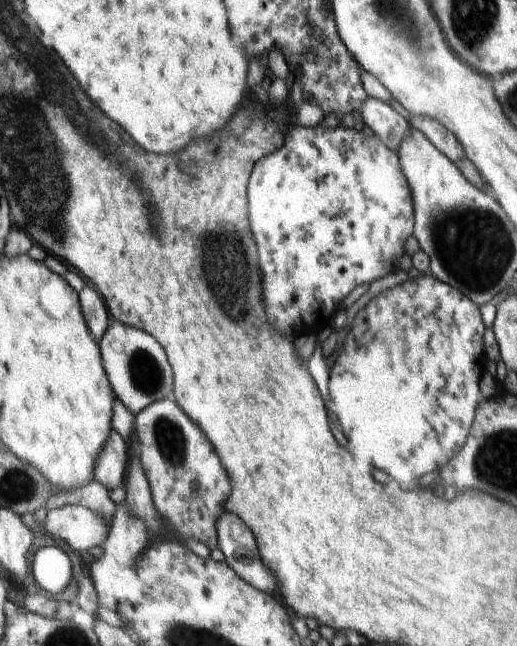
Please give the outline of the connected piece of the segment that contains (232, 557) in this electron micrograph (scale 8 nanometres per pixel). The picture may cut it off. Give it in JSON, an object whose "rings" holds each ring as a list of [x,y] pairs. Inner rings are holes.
{"rings":[[[226,510],[216,520],[215,526],[225,562],[251,586],[278,596],[275,574],[263,564],[249,527],[236,514]]]}

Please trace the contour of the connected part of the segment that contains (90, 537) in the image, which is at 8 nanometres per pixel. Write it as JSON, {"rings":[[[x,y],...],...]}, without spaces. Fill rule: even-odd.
{"rings":[[[79,505],[48,510],[44,524],[50,534],[58,536],[78,552],[95,546],[102,547],[110,528],[93,511]]]}

